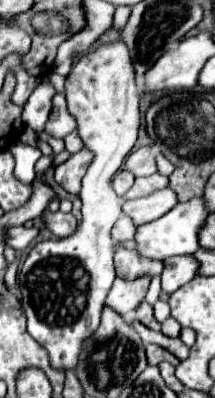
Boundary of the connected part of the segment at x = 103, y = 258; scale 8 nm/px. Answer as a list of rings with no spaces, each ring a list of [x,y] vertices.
[[[122,40],[104,42],[92,52],[82,54],[66,78],[64,96],[84,146],[94,152],[94,162],[80,190],[82,222],[68,238],[38,242],[28,252],[18,272],[18,284],[30,336],[48,350],[54,368],[68,370],[78,364],[82,340],[100,324],[106,294],[116,278],[112,262],[114,240],[110,238],[110,230],[122,214],[122,198],[112,190],[112,176],[122,168],[126,156],[134,148],[140,126],[134,64],[126,44],[122,44]]]

